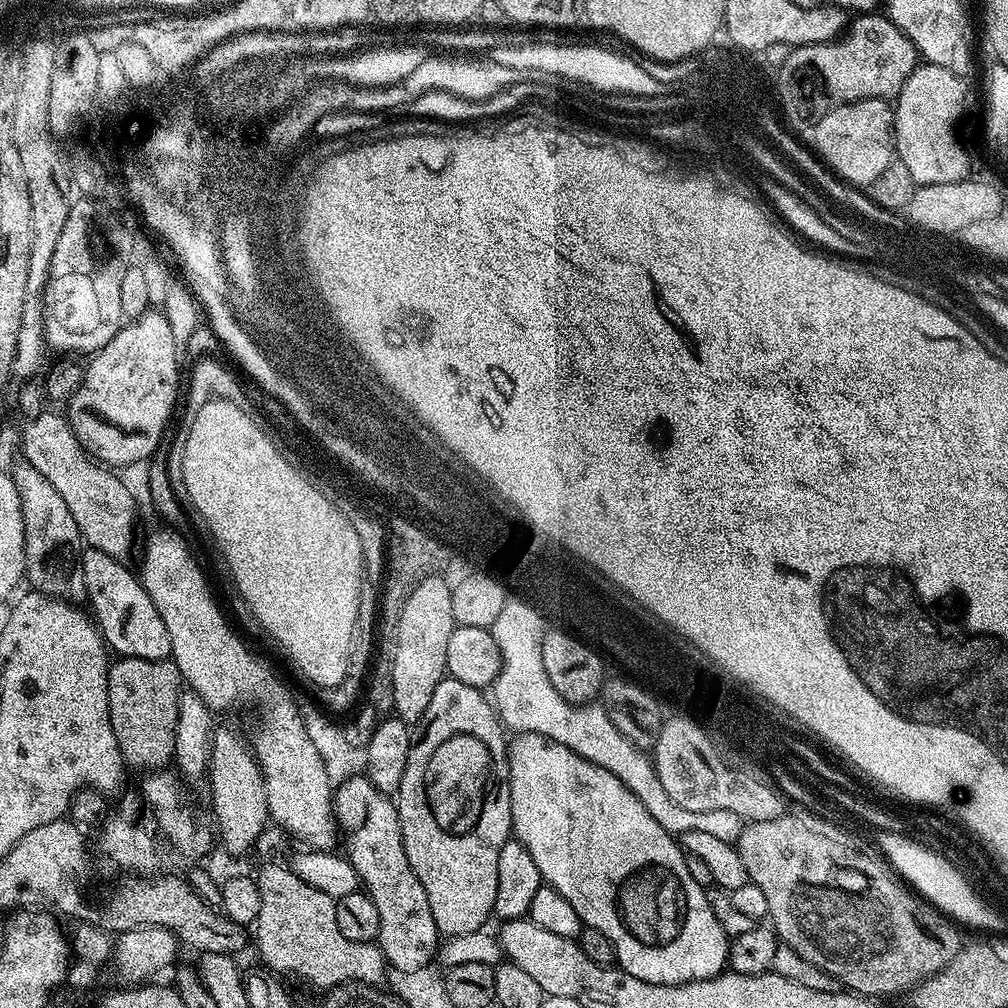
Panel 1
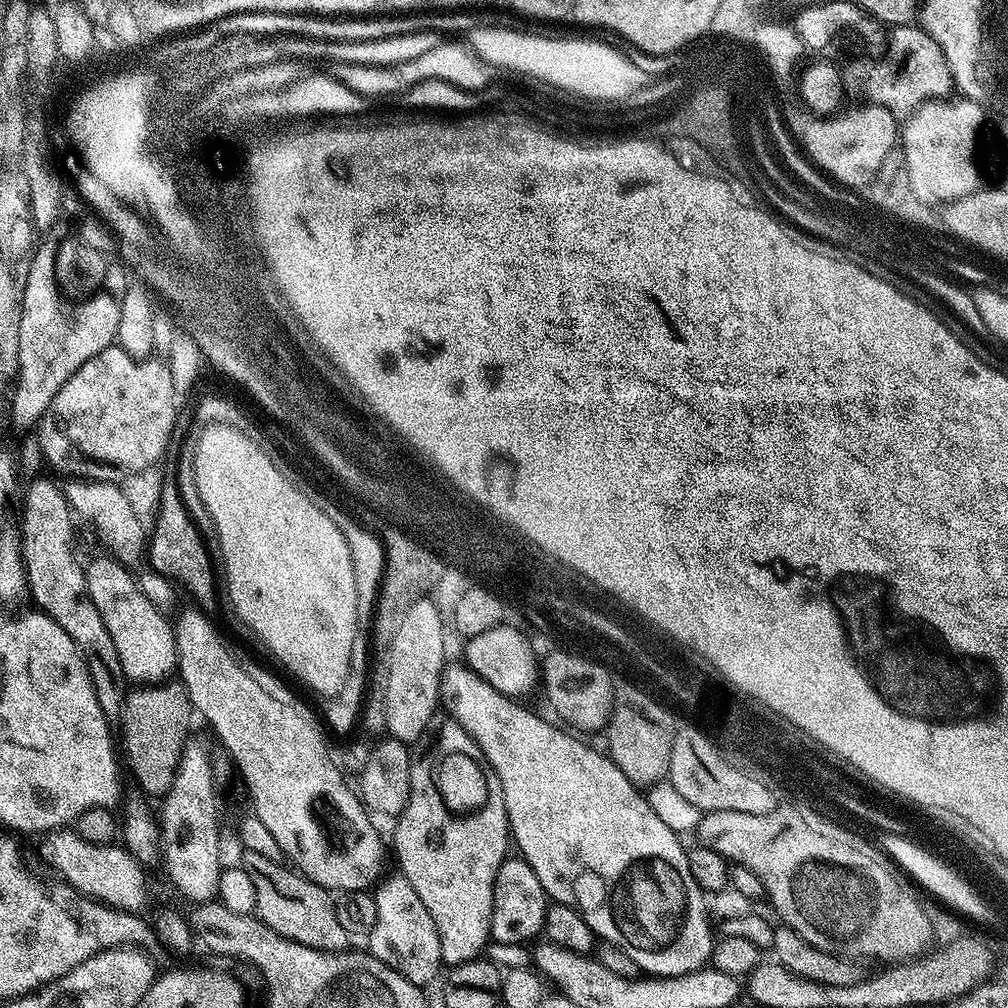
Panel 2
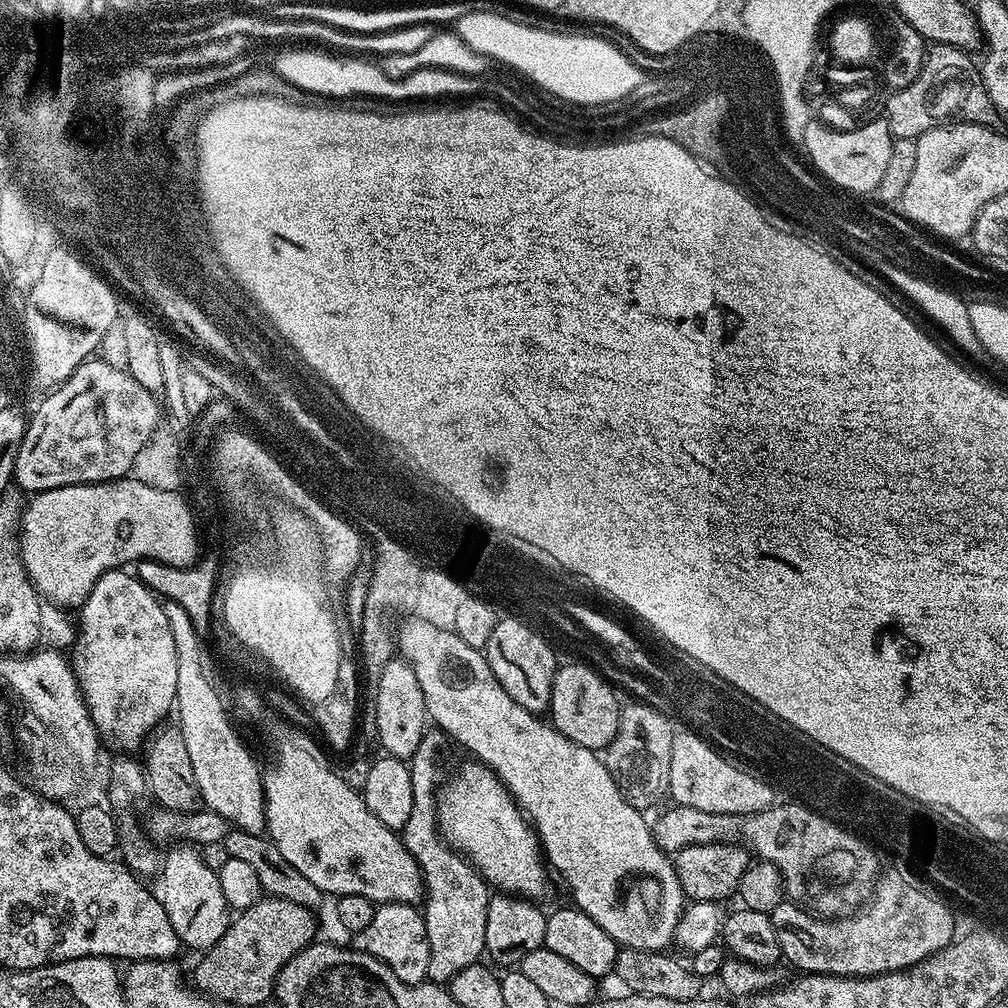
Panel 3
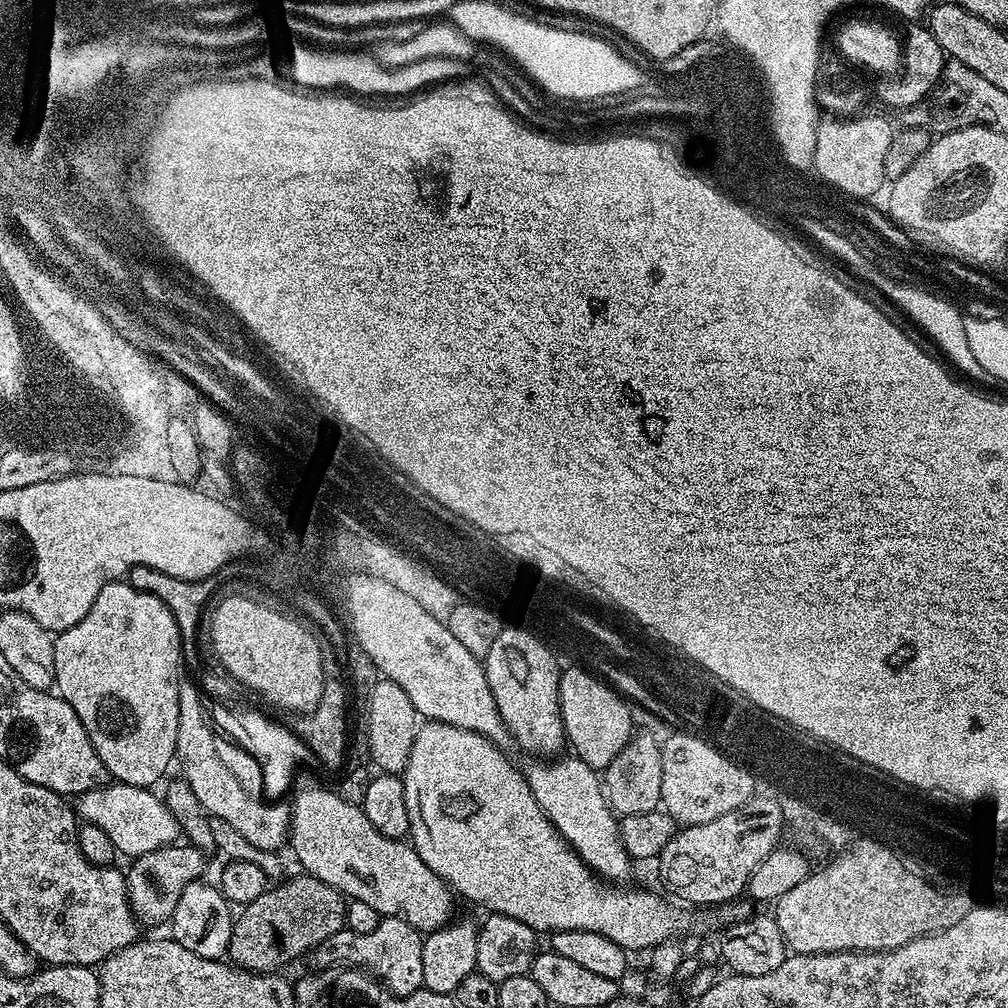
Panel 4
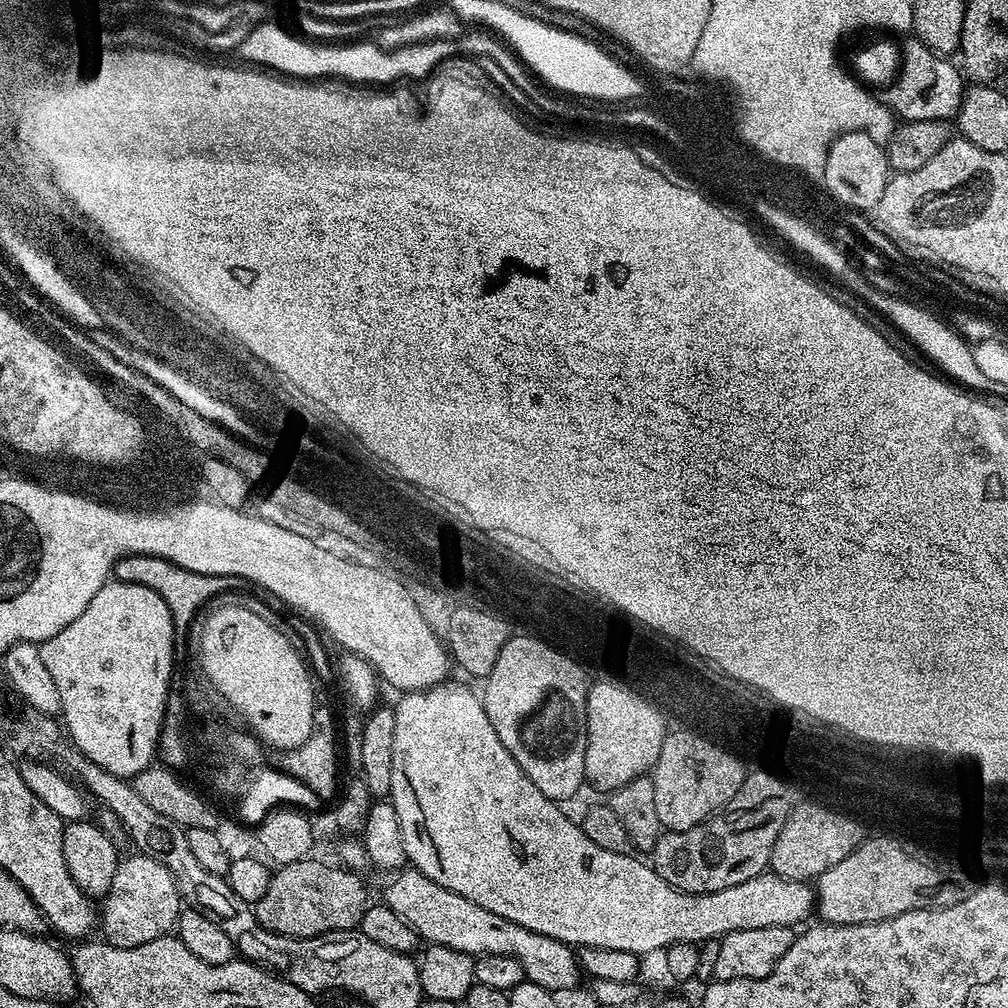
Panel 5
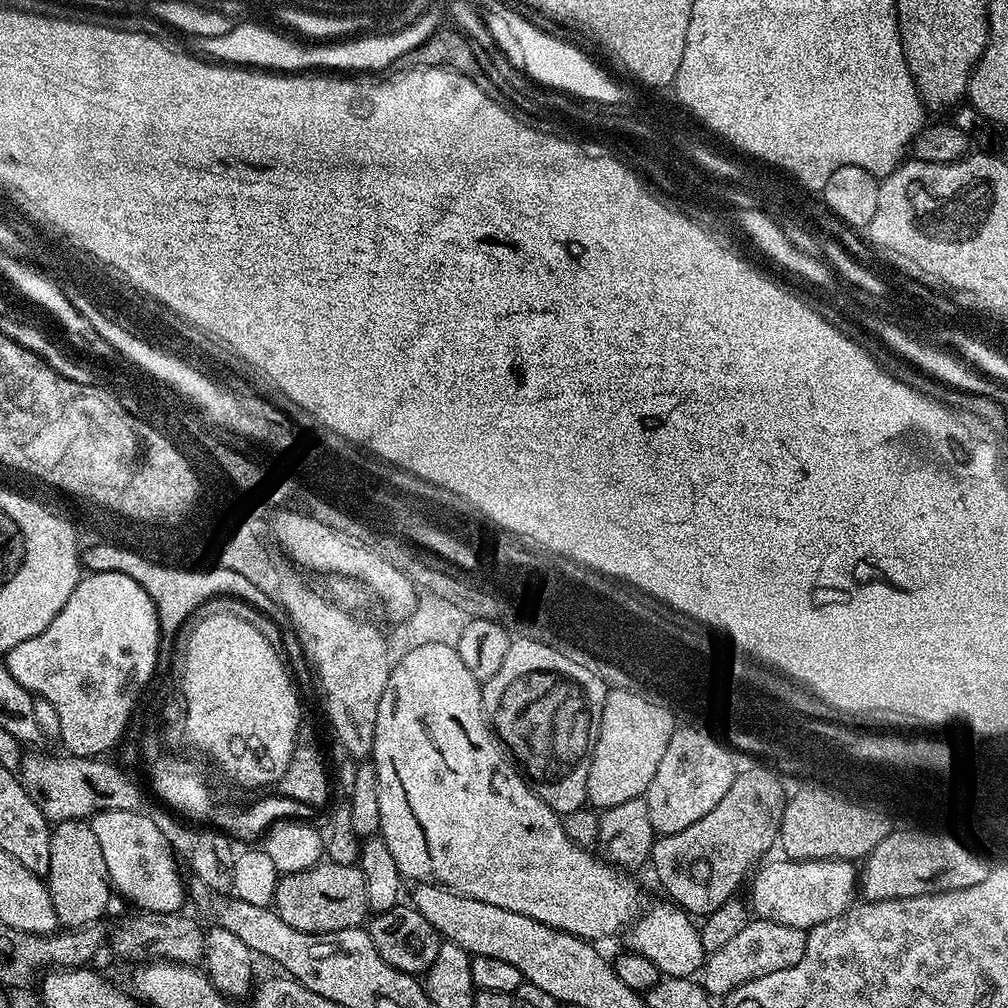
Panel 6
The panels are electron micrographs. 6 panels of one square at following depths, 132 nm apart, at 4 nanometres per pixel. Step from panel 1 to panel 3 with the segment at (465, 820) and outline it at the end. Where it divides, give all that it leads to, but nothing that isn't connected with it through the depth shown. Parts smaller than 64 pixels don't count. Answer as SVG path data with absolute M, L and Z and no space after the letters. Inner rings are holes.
M424 735L418 742L418 750L410 758L412 770L412 785L414 786L414 807L410 809L410 819L402 830L402 839L406 850L418 862L420 872L424 876L424 899L422 911L426 922L426 938L430 938L430 966L428 980L434 984L447 985L454 974L466 970L466 966L481 963L486 946L486 910L488 909L489 885L484 883L483 876L476 867L461 853L457 852L440 834L440 826L436 822L436 798L438 795L438 780L436 784L436 752L432 749L432 736Z

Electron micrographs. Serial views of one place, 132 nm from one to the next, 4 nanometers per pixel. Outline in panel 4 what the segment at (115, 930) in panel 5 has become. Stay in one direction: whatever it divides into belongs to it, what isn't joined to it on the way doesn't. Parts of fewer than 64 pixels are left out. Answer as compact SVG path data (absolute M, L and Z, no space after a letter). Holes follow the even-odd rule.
M175 844L152 851L150 854L135 857L126 870L128 900L137 921L143 925L167 923L178 904L182 892L193 880L205 874L207 857L196 847L189 844Z

